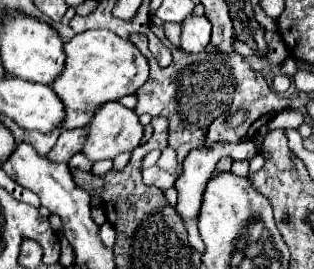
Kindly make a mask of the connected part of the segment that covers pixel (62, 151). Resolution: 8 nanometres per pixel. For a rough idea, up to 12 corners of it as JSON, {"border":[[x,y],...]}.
{"border":[[64,130],[46,154],[52,162],[68,162],[80,152],[86,130]]}

